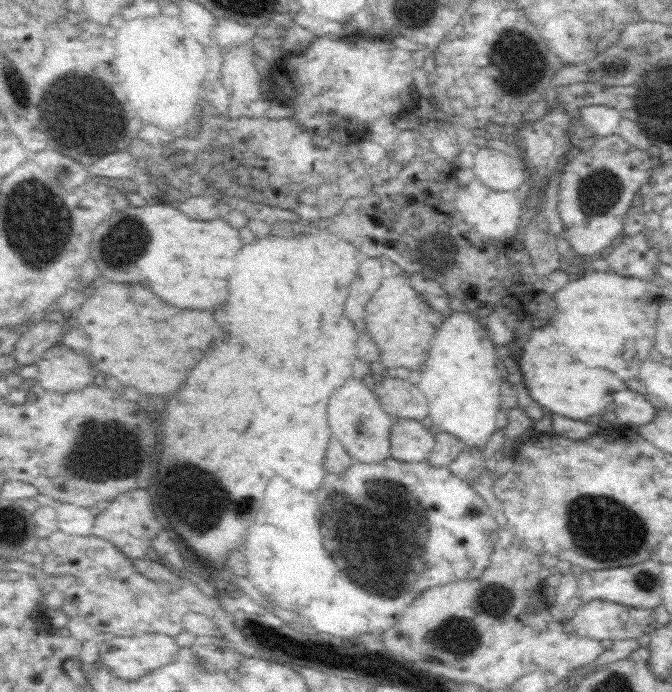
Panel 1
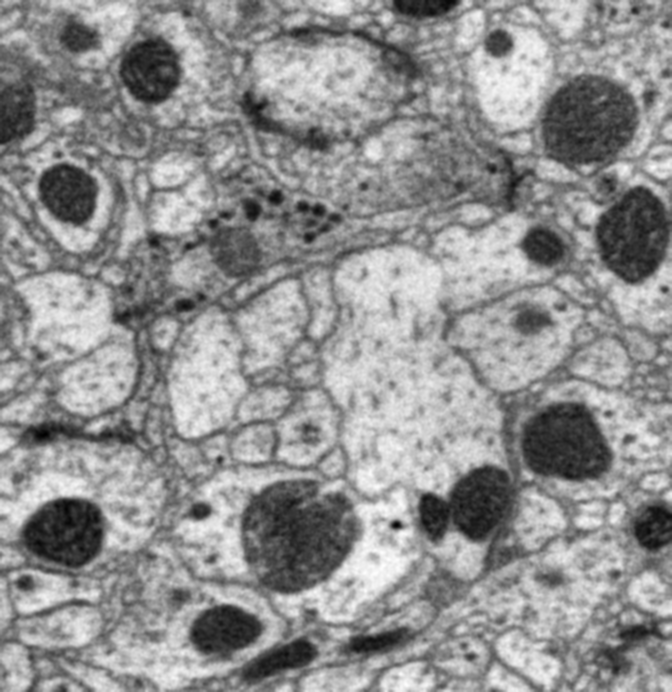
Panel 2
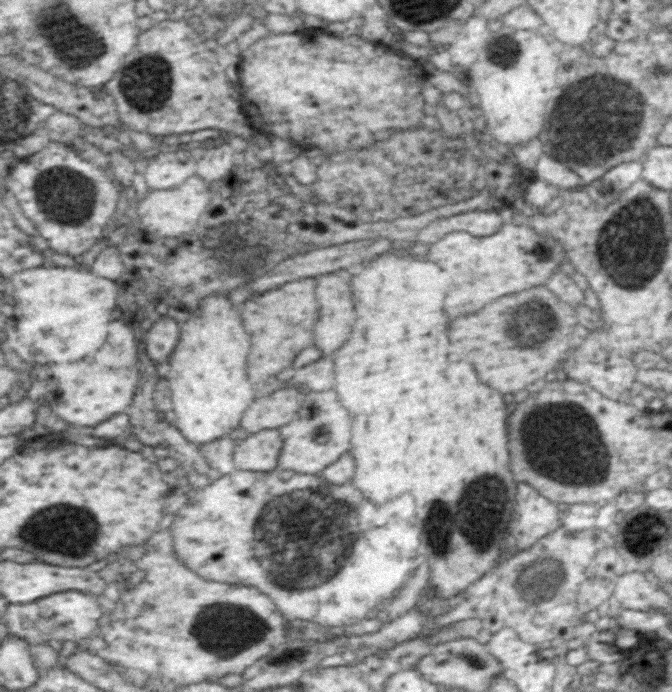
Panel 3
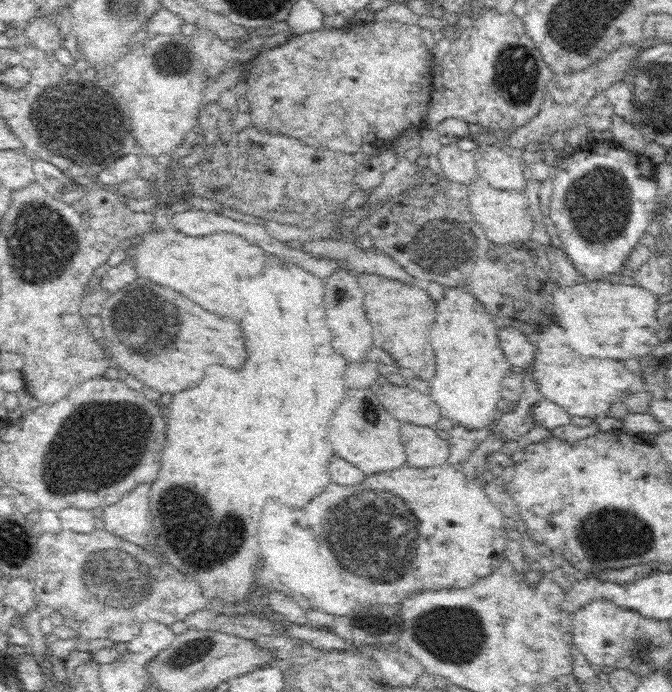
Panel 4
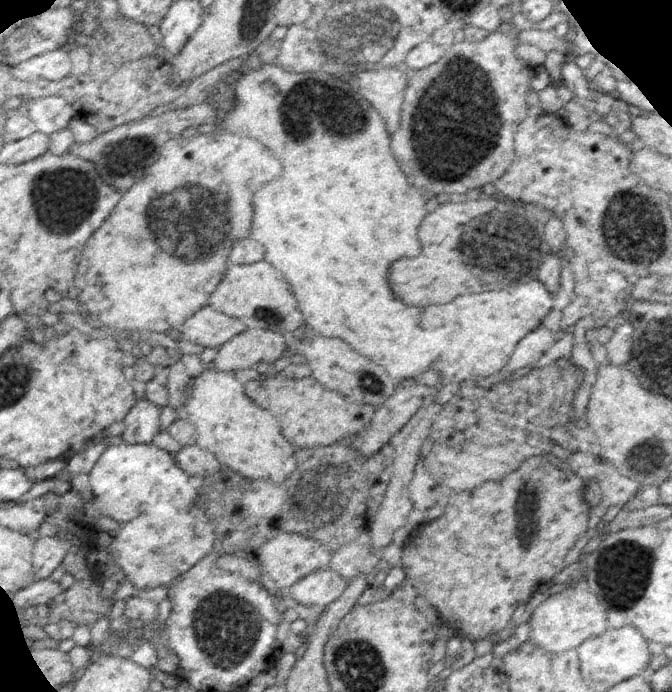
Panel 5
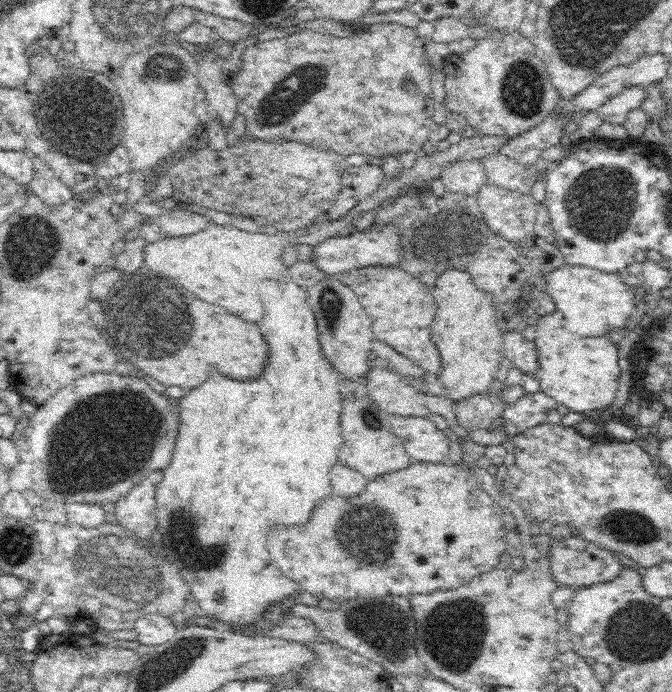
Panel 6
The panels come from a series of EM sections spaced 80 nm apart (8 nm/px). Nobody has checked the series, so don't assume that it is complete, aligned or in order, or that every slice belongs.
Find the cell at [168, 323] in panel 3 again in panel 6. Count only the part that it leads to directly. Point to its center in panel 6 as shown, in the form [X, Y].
[517, 349]

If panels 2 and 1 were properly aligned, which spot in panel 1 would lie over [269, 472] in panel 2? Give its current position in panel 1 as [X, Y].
[398, 469]

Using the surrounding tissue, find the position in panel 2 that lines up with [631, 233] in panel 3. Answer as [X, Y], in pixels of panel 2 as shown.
[633, 228]

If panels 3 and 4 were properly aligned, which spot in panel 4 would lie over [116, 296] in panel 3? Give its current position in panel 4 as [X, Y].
[555, 307]

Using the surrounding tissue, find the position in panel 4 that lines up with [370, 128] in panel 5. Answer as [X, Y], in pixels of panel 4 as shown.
[167, 493]

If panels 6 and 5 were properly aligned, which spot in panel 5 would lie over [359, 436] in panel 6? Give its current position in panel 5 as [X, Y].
[261, 292]

